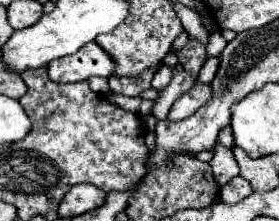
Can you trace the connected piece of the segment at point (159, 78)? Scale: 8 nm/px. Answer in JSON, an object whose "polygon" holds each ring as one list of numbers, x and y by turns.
{"polygon":[[162,64,154,75,151,82,151,87,155,89,163,89,171,80,173,75,173,68,169,68]]}

